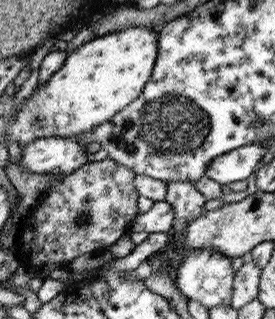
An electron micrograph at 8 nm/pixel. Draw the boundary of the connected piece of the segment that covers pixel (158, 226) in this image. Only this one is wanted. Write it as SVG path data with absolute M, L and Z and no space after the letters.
M165 199L154 202L145 214L139 214L131 223L129 233L167 233L174 225L176 213L173 206Z

